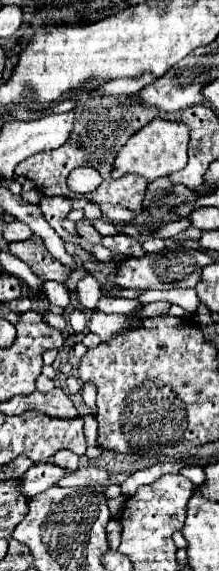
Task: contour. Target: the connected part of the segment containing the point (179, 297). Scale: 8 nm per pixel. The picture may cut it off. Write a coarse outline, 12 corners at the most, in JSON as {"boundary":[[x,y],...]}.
{"boundary":[[194,288],[146,290],[138,296],[144,306],[168,300],[196,312],[200,300]]}

